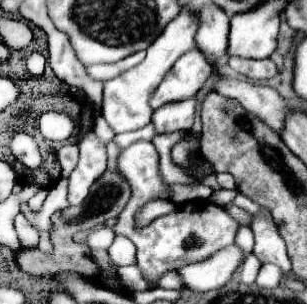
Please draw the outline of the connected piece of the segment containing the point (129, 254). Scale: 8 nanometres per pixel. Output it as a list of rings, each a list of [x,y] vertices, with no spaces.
[[[122,235],[115,236],[111,248],[109,248],[109,254],[119,267],[136,263],[136,247],[128,238]]]

